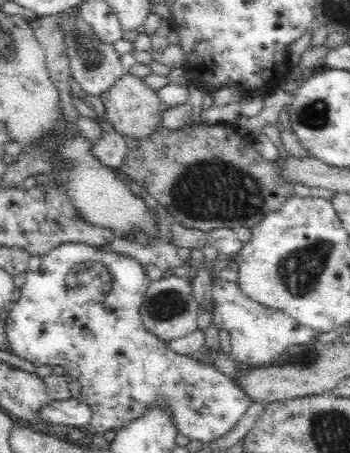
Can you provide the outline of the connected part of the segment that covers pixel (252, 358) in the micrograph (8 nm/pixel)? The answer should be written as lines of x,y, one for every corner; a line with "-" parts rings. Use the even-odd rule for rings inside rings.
220,278
212,281
215,309
211,326
225,330
231,336
231,354
237,363
247,363
251,367
268,364
293,345
305,345
319,339
321,333
299,324
298,321
289,318
289,315
249,300
237,283

